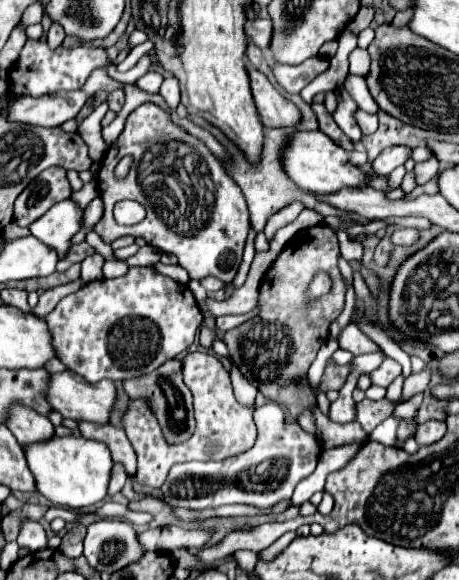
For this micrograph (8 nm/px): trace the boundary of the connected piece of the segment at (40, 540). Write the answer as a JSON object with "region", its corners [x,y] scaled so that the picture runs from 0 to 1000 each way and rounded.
{"region":[[[52,893],[44,900],[37,936],[41,943],[59,945],[68,953],[76,953],[92,945],[100,945],[100,917],[78,897]]]}

